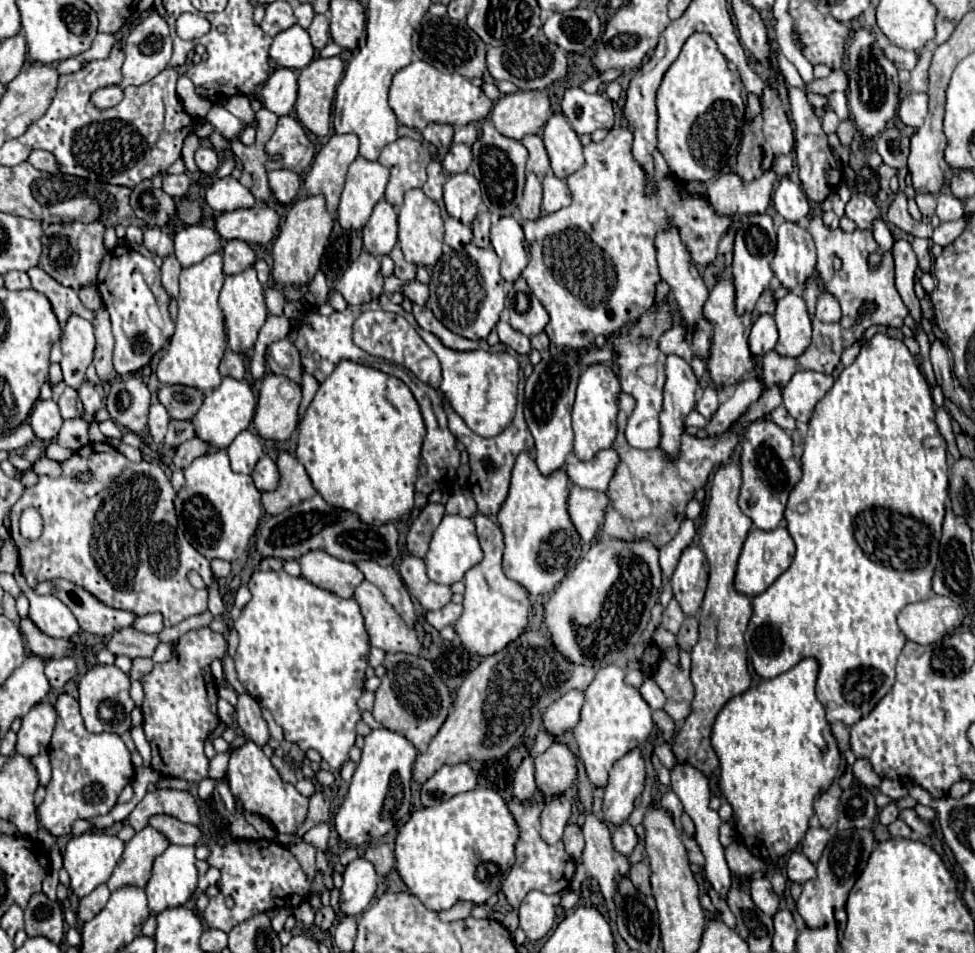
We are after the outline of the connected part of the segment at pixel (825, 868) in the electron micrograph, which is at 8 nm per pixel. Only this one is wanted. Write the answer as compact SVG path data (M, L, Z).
M844 830L844 832L838 832L828 842L828 846L824 848L822 858L816 864L816 870L818 870L816 880L806 882L802 886L800 898L796 900L796 910L798 910L798 914L802 916L802 920L808 928L822 928L824 924L835 920L834 903L836 899L840 898L842 900L844 898L844 905L846 905L848 894L850 894L854 882L858 880L860 872L864 870L872 850L874 850L874 838L872 838L870 830Z

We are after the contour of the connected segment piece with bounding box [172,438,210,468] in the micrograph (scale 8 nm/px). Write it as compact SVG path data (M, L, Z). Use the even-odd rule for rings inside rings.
M192 438L192 440L188 440L188 442L184 442L184 444L180 444L180 446L176 448L172 462L174 462L178 468L186 468L186 466L190 466L190 462L192 462L194 458L206 454L208 450L210 450L210 444L208 444L208 442L204 442L204 440L200 440L200 438Z

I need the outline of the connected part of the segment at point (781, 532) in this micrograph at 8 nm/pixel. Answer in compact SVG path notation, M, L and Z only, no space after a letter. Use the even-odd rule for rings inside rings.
M778 526L776 530L768 530L768 532L752 528L748 532L742 554L738 558L738 568L736 568L736 576L734 576L736 590L748 598L762 594L766 588L770 588L774 584L774 580L782 572L788 570L788 566L792 564L792 558L794 558L794 540L786 528Z

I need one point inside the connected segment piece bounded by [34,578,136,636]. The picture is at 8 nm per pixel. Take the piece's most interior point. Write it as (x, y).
(92, 615)

